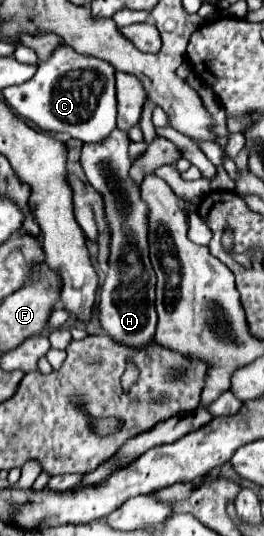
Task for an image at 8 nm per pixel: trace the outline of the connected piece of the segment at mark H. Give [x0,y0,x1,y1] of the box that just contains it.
[80,128,156,348]

